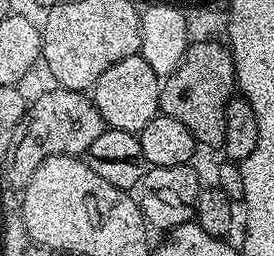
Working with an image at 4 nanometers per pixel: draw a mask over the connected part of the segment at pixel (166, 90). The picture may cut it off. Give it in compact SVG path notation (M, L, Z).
M217 39L204 41L195 45L193 42L187 43L186 52L182 56L182 61L176 66L176 70L165 77L160 84L162 93L158 99L158 106L161 115L168 118L176 118L176 122L188 126L192 130L195 141L206 148L222 148L224 142L224 122L226 121L226 111L228 102L236 95L236 77L233 72L233 64L229 50Z

